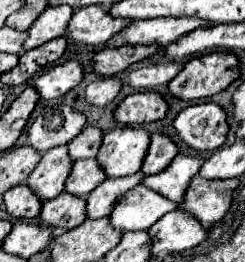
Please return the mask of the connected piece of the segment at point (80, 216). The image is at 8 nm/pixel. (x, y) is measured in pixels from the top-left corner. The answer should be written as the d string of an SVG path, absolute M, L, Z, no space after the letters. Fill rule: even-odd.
M62 192L58 198L44 200L40 212L40 220L44 224L54 228L66 226L66 230L80 226L86 218L86 200L68 192Z

